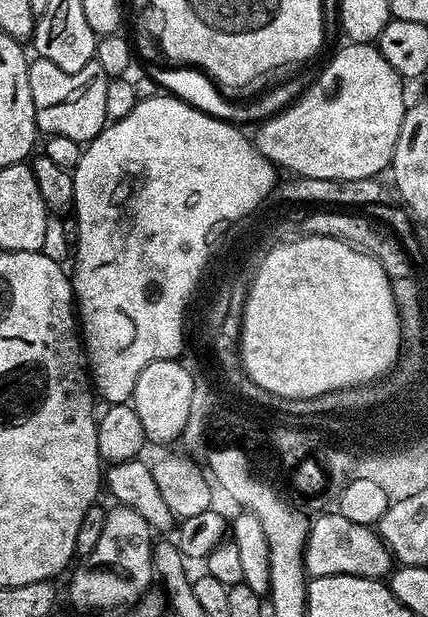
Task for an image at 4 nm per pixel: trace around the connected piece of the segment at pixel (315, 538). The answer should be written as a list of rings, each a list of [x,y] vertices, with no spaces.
[[[325,510],[313,517],[314,522],[309,523],[304,544],[305,571],[311,576],[329,576],[330,574],[346,573],[356,577],[370,577],[383,579],[387,577],[394,566],[394,557],[387,544],[380,539],[379,533],[369,525],[350,522],[338,510]]]

